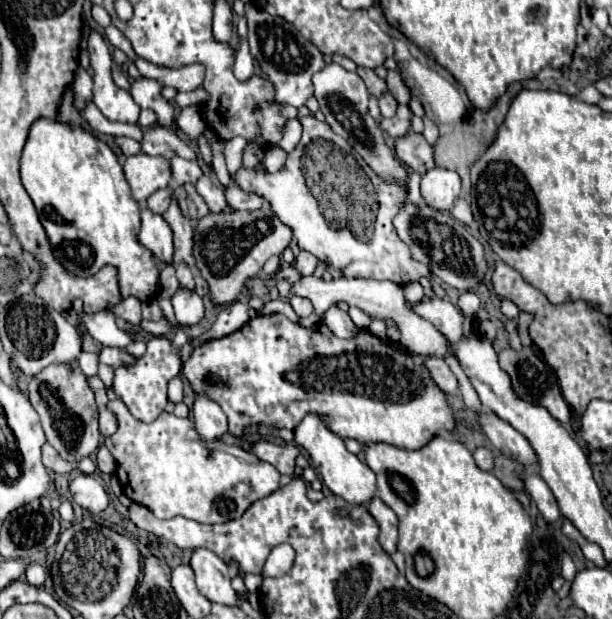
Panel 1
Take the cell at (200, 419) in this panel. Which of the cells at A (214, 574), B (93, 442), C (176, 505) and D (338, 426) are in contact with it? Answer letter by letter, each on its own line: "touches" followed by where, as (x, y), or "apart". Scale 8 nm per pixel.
A: apart
B: apart
C: touches (199, 434)
D: touches (221, 409)

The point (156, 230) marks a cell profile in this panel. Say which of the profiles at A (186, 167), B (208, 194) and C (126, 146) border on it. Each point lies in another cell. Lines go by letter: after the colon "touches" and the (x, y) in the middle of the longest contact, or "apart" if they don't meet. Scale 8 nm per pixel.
A: apart
B: apart
C: apart

